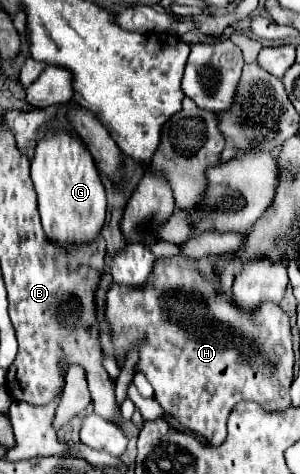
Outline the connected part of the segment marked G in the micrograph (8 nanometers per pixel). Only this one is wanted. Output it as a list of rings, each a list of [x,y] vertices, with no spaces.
[[[49,133],[35,145],[31,159],[31,179],[35,185],[43,231],[59,245],[91,243],[99,237],[107,213],[107,195],[87,147],[69,133]]]

